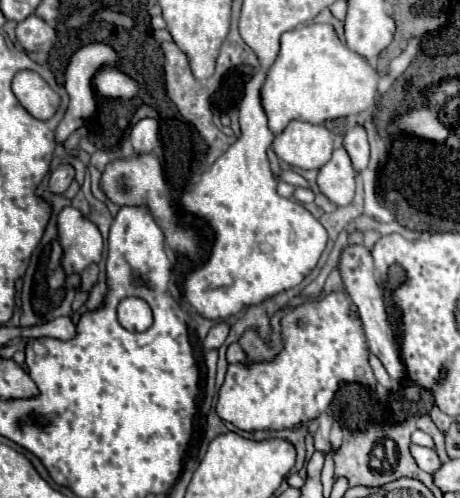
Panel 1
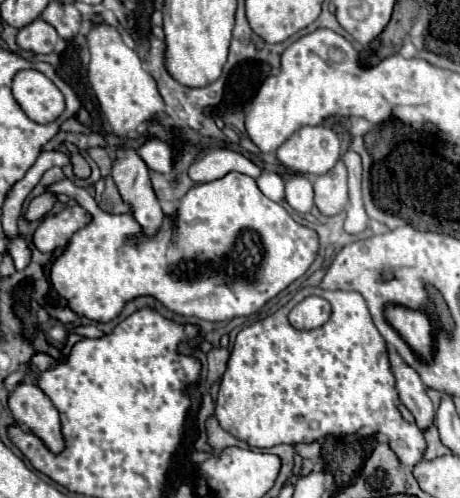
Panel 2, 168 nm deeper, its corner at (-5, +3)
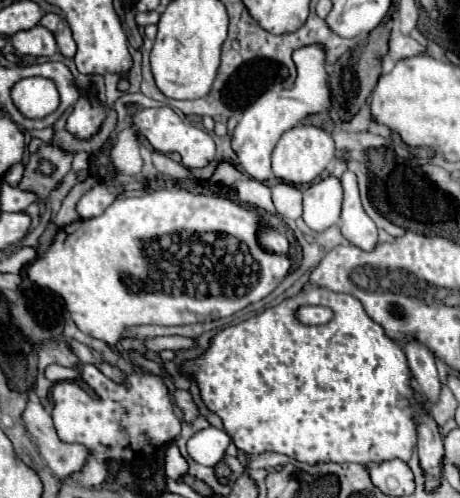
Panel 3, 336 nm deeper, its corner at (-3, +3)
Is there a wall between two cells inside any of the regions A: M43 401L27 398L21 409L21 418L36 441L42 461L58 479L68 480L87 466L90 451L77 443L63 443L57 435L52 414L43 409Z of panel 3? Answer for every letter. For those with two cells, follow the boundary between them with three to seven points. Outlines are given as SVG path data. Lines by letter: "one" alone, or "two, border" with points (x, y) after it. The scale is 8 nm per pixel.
A: one

